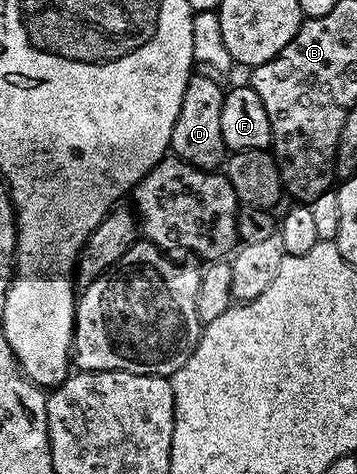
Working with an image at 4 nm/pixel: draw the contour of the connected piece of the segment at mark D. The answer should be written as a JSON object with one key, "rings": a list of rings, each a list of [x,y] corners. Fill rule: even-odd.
{"rings":[[[193,74],[186,82],[186,90],[182,94],[182,106],[178,110],[178,118],[174,122],[174,130],[170,134],[170,152],[177,160],[184,160],[190,166],[194,166],[203,172],[214,172],[225,167],[230,155],[226,142],[222,142],[222,102],[224,101],[225,89],[215,75],[199,76]]]}

